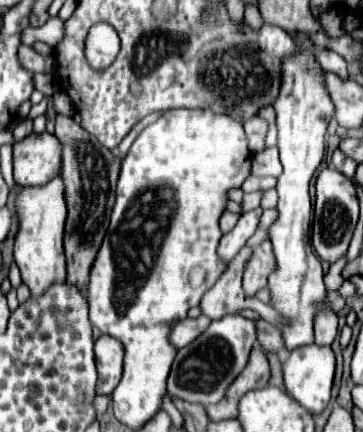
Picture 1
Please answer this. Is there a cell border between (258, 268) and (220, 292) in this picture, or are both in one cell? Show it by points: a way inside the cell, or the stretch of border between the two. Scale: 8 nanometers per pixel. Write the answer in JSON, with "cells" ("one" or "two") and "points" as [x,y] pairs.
{"cells":"two","points":[[254,248],[254,253],[251,257],[250,263],[246,266],[245,272],[243,273],[242,286],[247,297],[256,298]]}

